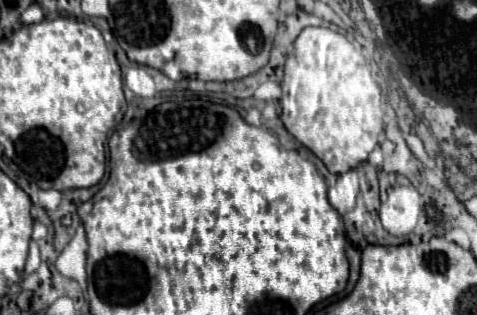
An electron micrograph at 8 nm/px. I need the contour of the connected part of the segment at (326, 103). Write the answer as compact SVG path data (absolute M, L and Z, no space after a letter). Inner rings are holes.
M307 27L295 39L281 81L281 121L285 129L315 153L331 173L347 173L379 145L383 133L383 93L371 75L369 61L341 33Z

